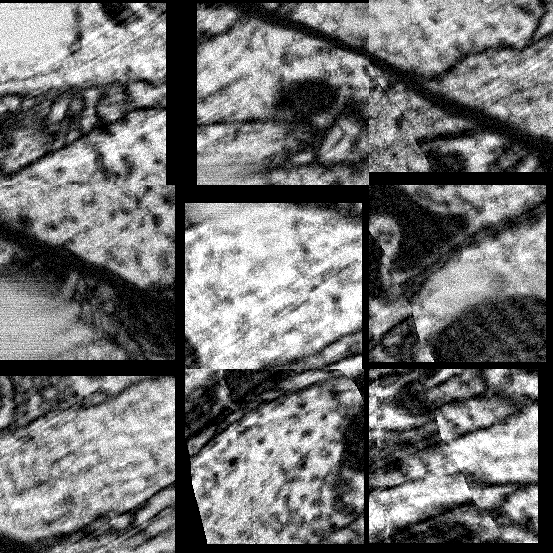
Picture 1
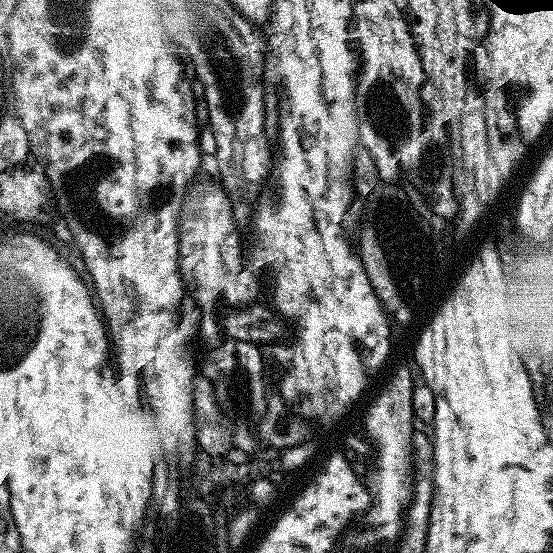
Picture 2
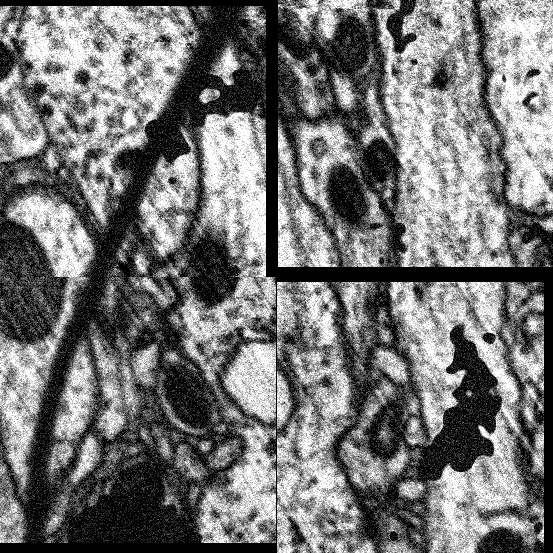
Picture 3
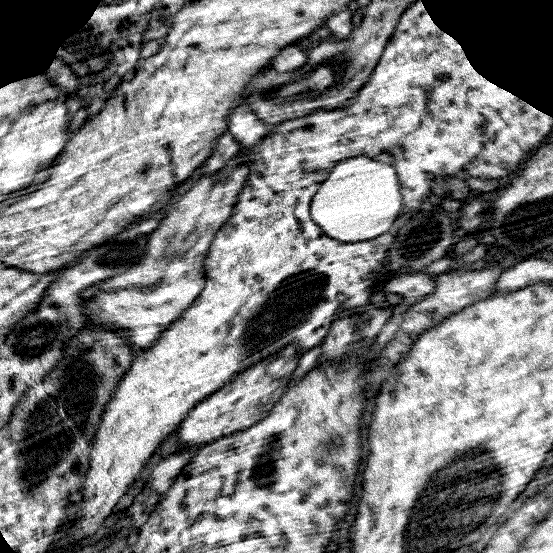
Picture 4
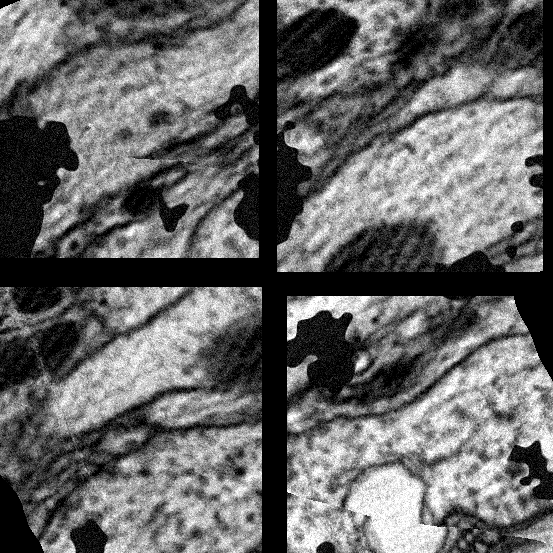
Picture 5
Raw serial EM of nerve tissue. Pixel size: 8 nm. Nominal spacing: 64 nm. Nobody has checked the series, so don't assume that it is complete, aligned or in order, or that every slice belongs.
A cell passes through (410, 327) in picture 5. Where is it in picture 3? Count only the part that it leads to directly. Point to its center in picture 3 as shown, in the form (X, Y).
(410, 490)

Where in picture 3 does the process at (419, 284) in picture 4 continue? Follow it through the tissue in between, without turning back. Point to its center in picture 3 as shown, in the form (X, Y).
(144, 364)

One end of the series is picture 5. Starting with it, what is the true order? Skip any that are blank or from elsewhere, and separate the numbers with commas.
5, 4, 3, 1, 2

